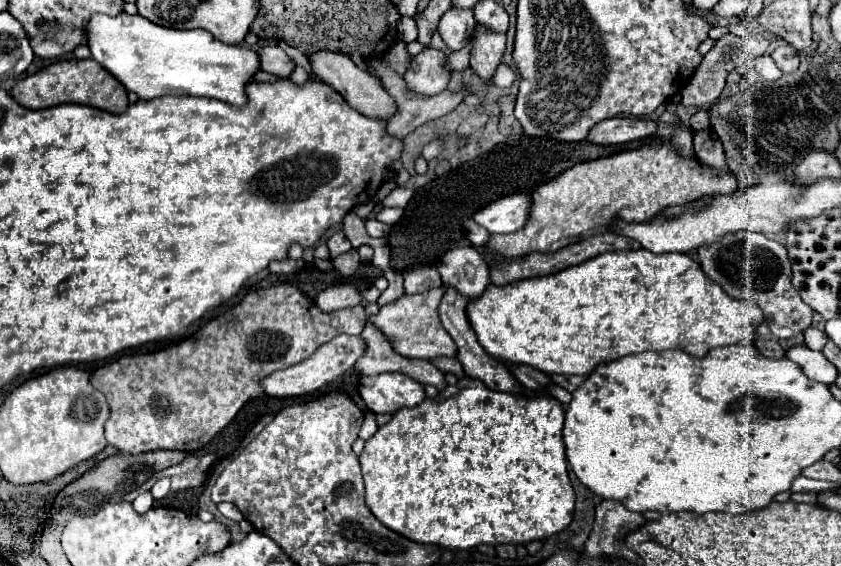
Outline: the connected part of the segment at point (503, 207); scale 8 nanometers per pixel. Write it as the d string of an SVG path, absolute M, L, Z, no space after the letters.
M509 194L507 198L499 198L491 202L491 206L477 210L473 218L493 234L509 234L521 230L527 222L529 204L531 198L527 194Z

